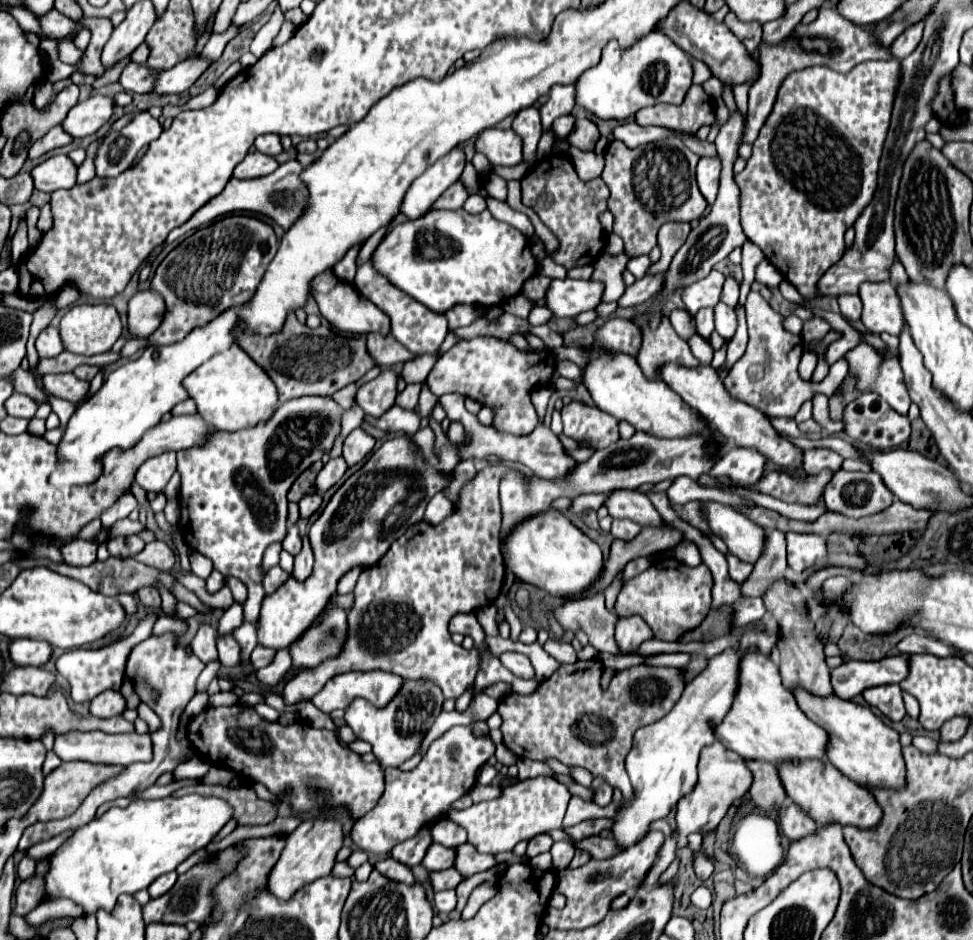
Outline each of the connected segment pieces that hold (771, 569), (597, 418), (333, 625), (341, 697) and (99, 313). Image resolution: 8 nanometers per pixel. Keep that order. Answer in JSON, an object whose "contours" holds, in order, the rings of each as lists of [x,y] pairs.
{"contours":[[[[772,531],[768,533],[768,553],[760,557],[760,561],[754,565],[752,575],[748,581],[742,583],[742,595],[744,597],[762,597],[768,591],[768,585],[774,585],[776,581],[784,579],[788,573],[786,563],[786,541],[784,533]]],[[[572,401],[570,405],[564,405],[562,423],[566,437],[586,441],[594,449],[604,449],[620,439],[618,421],[582,401]]],[[[330,601],[320,613],[320,621],[314,621],[296,641],[288,645],[292,667],[312,669],[326,659],[338,657],[348,639],[346,615],[344,607]]],[[[346,671],[328,679],[312,703],[330,715],[336,709],[346,709],[356,697],[368,699],[376,707],[386,707],[402,689],[404,679],[388,671]]],[[[74,305],[60,321],[60,337],[76,355],[106,353],[122,333],[122,323],[112,305]]]]}

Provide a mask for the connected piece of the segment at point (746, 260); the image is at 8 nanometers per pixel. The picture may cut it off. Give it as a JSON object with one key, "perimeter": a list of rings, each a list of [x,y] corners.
{"perimeter":[[[744,243],[742,245],[742,271],[744,271],[744,281],[740,284],[739,303],[744,306],[751,285],[754,283],[754,269],[756,265],[764,259],[764,253],[760,251],[758,245],[754,243]]]}

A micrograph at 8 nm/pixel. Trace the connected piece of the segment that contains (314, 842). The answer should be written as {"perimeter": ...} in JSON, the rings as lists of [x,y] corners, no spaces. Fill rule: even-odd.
{"perimeter":[[[326,817],[304,819],[292,833],[286,835],[284,851],[282,851],[278,863],[268,873],[266,891],[284,901],[284,899],[290,899],[304,885],[316,881],[318,877],[330,875],[330,871],[334,867],[336,853],[342,847],[342,839],[344,839],[342,827],[334,819],[326,819]]]}

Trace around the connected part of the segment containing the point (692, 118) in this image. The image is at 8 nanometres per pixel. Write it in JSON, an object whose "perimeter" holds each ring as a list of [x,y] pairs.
{"perimeter":[[[692,85],[682,105],[660,103],[640,109],[640,113],[634,115],[634,121],[638,125],[662,125],[676,131],[696,133],[700,125],[710,125],[714,121],[714,101],[700,85]]]}

